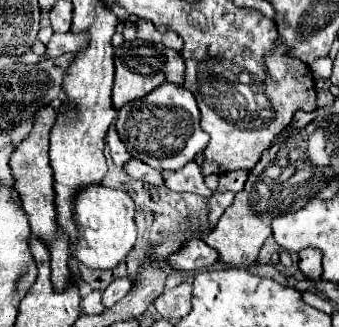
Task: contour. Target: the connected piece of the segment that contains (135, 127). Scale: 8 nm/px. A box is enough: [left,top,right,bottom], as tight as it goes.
[115,83,209,171]

